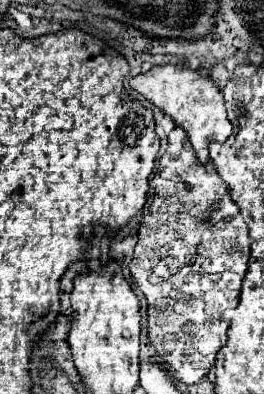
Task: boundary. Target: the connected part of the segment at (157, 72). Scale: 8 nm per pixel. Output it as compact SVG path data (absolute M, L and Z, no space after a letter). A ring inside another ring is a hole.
M154 66L144 74L138 74L130 78L130 86L142 94L148 102L152 102L156 108L160 108L162 114L170 116L176 126L180 126L188 140L194 146L194 152L198 160L204 164L210 160L208 156L208 146L210 142L220 142L224 144L228 136L232 134L232 124L226 118L226 108L224 108L224 98L220 90L214 86L210 78L200 76L198 70L184 68L184 66Z

